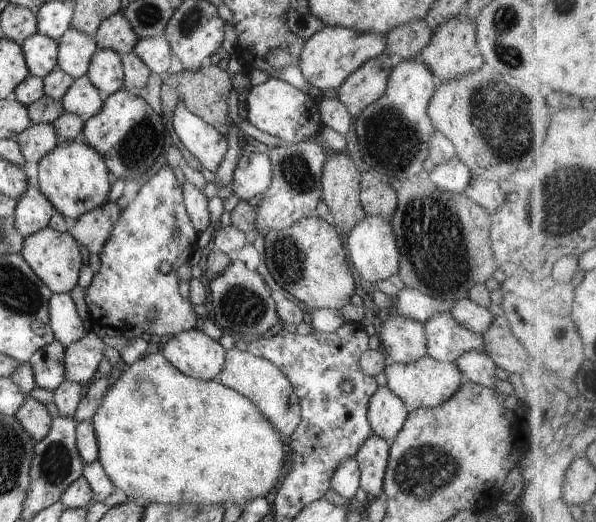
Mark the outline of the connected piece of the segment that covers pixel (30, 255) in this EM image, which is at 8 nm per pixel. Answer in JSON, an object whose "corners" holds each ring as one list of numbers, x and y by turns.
{"corners":[[45,227,27,236,20,250,21,256,29,268,41,279,52,293,69,293,78,284,79,270,83,265,80,244,67,232,57,232,52,227]]}

